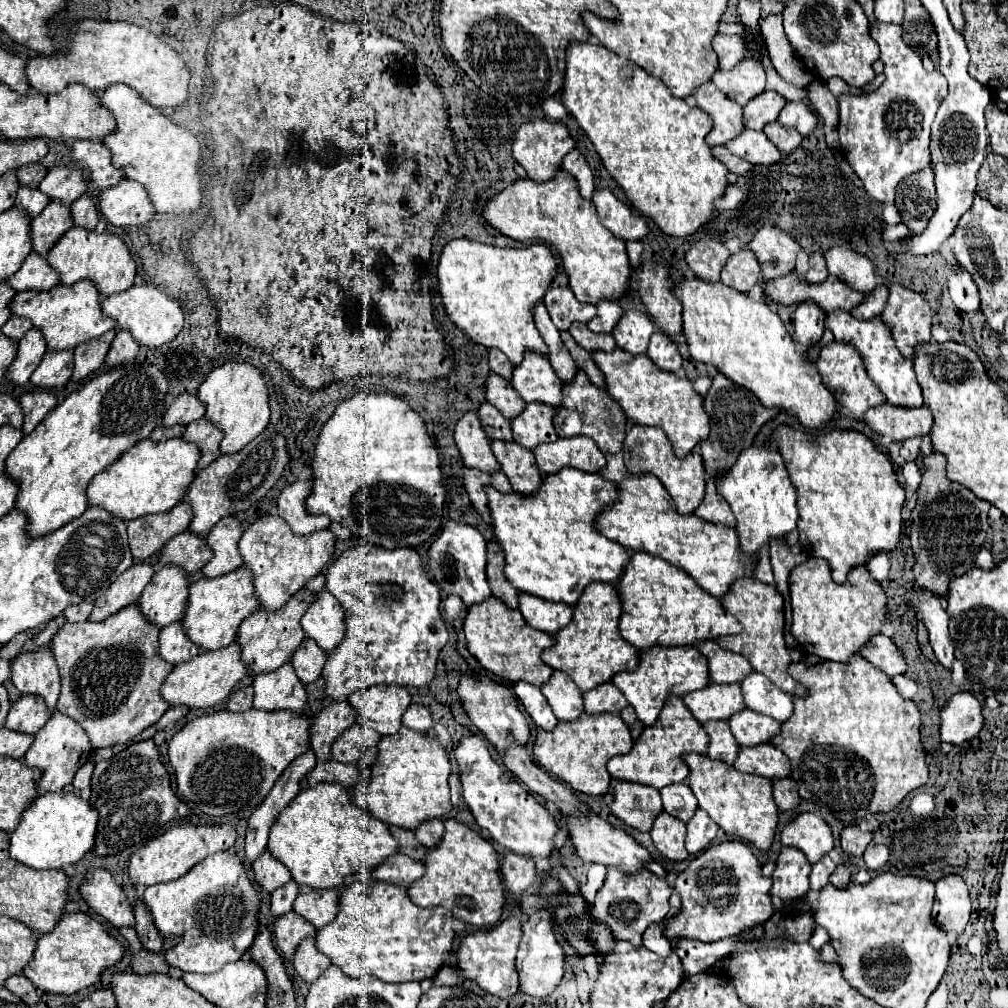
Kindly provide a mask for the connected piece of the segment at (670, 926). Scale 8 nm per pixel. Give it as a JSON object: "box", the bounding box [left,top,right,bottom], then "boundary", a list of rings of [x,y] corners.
{"box":[665,840,773,942],"boundary":[[[741,840],[719,842],[697,854],[697,858],[677,874],[675,888],[681,896],[681,918],[669,918],[665,922],[665,936],[695,938],[701,942],[721,940],[743,932],[755,924],[763,924],[773,914],[771,904],[771,878],[763,876],[759,860],[751,848]]]}

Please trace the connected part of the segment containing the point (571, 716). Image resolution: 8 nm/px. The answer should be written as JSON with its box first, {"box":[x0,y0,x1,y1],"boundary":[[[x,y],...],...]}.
{"box":[541,670,583,722],"boundary":[[[553,670],[551,678],[545,684],[541,684],[541,692],[547,698],[549,706],[553,708],[553,714],[561,722],[577,720],[583,714],[581,690],[565,672]]]}

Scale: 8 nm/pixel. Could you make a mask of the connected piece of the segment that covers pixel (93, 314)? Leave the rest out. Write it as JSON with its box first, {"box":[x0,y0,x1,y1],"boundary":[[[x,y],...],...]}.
{"box":[9,280,115,350],"boundary":[[[81,280],[73,286],[57,284],[49,292],[33,292],[33,290],[17,292],[9,304],[9,310],[13,316],[29,318],[33,322],[33,326],[37,330],[41,330],[49,350],[73,350],[79,344],[93,340],[93,338],[105,334],[107,330],[115,328],[111,318],[105,318],[101,314],[97,288],[89,280]]]}

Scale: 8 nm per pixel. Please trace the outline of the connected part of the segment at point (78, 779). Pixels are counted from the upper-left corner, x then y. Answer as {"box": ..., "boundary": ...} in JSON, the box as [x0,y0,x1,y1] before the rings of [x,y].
{"box":[73,762,95,790],"boundary":[[[87,762],[87,764],[83,764],[83,766],[77,770],[75,780],[73,780],[73,788],[75,788],[75,790],[83,790],[83,788],[89,786],[93,768],[95,768],[95,764],[93,764],[93,762]]]}

